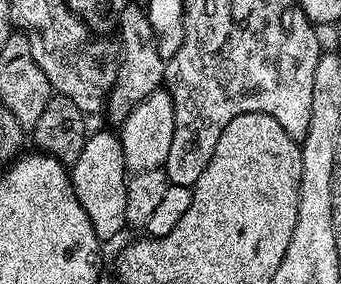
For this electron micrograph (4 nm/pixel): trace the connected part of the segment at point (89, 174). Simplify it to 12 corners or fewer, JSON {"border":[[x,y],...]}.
{"border":[[91,131],[69,173],[99,241],[127,227],[121,139]]}

